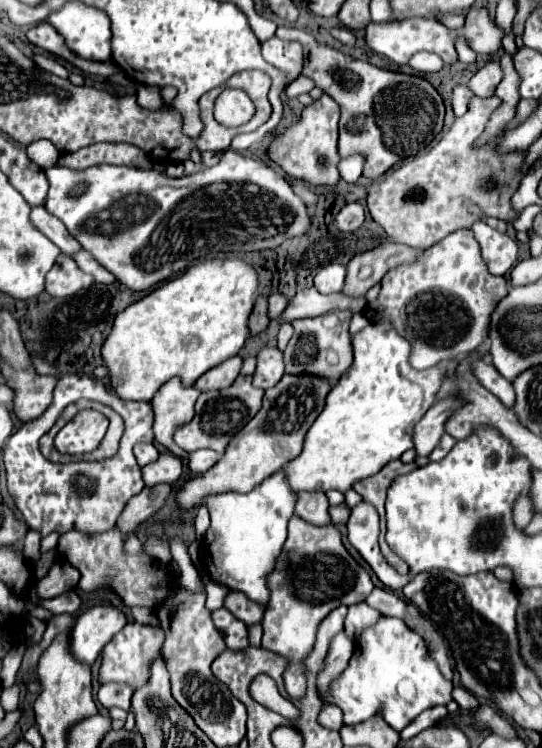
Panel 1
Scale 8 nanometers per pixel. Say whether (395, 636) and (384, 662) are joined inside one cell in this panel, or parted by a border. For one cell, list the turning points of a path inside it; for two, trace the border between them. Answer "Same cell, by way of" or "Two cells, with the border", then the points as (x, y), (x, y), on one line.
Same cell, by way of (395, 650)

